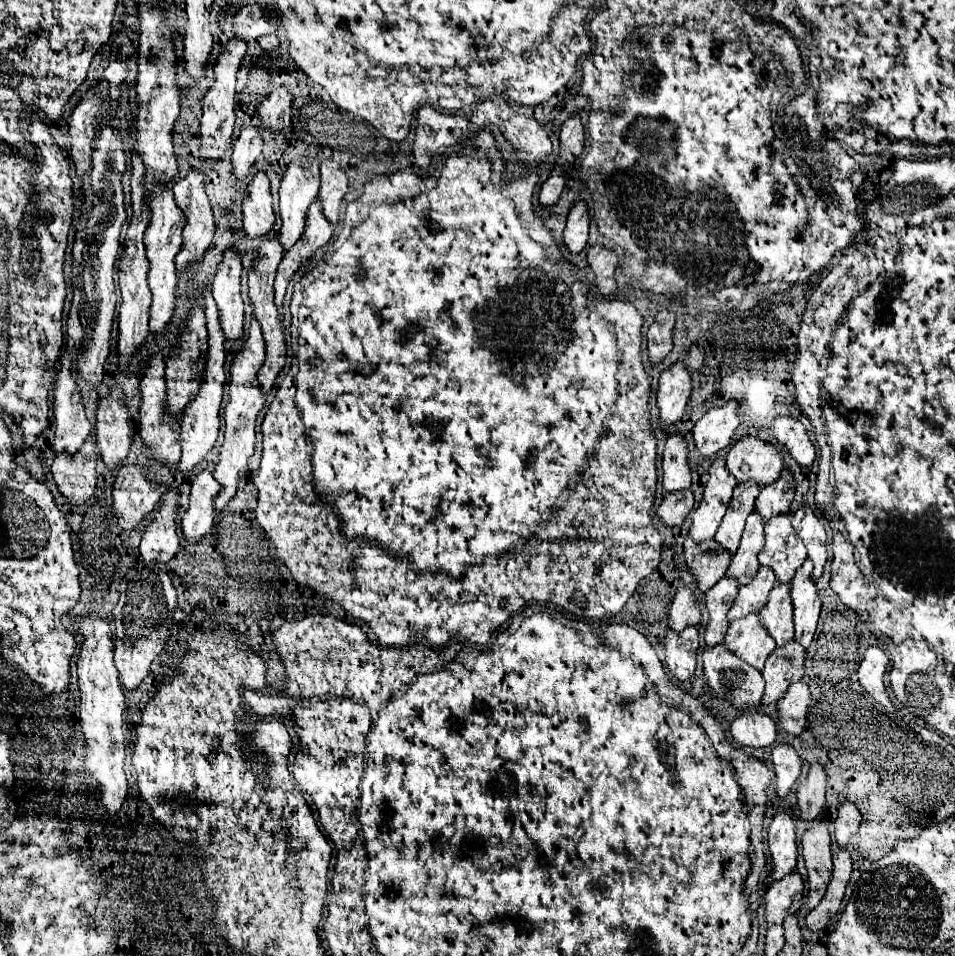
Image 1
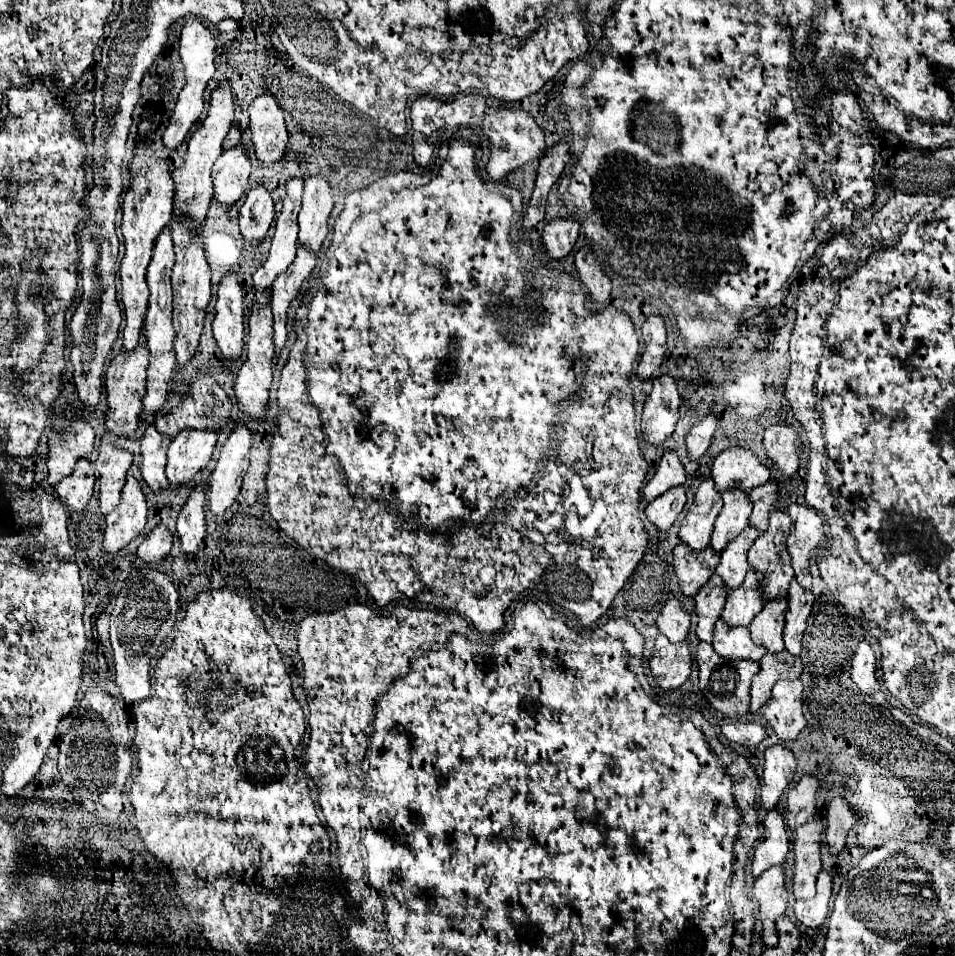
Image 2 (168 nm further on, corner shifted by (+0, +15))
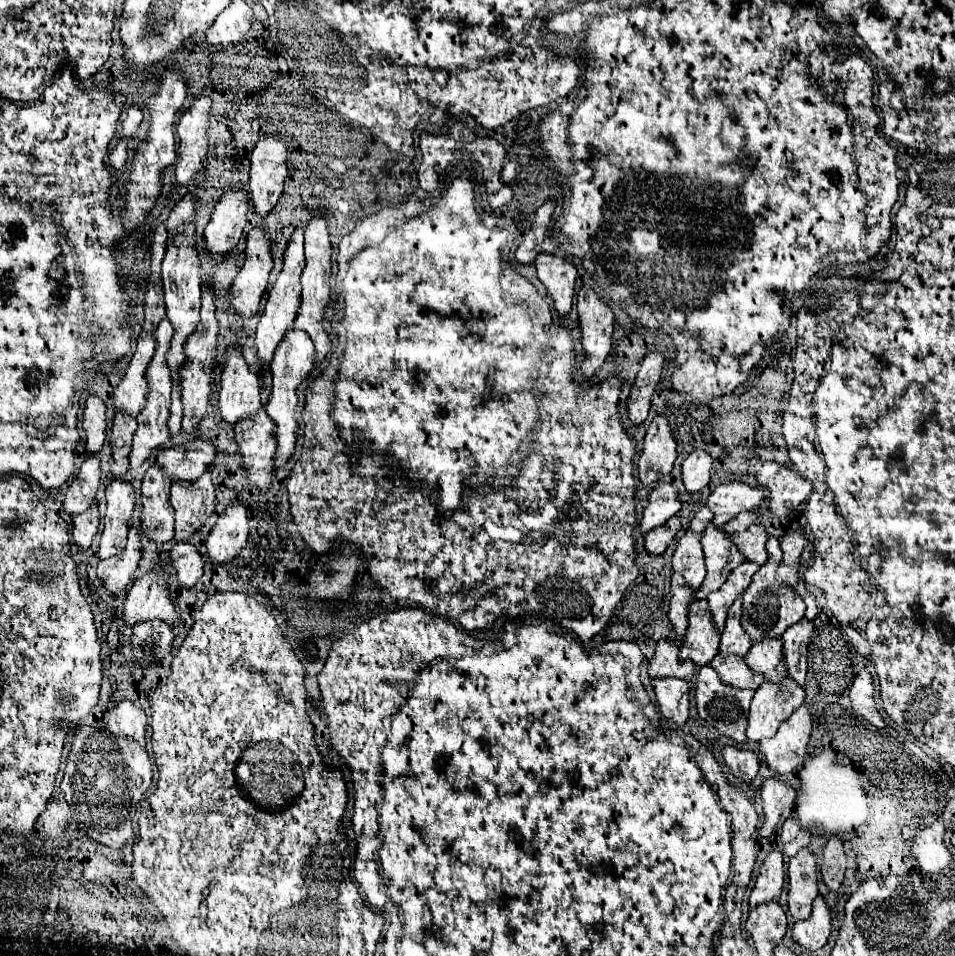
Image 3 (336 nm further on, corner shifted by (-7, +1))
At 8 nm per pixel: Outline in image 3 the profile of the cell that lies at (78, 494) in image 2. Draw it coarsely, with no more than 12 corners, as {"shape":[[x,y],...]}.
{"shape":[[97,506],[71,516],[73,540],[81,548],[91,544],[99,526]]}

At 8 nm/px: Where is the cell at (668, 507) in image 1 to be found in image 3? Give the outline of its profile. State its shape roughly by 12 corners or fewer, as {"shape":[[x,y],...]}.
{"shape":[[679,516],[645,534],[645,548],[663,554],[681,530]]}

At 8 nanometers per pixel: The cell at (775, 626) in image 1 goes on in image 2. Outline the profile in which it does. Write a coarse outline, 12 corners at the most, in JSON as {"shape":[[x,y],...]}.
{"shape":[[786,600],[766,604],[750,636],[766,652],[782,652]]}

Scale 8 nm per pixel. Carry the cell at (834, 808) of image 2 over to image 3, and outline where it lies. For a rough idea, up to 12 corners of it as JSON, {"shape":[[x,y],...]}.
{"shape":[[831,836],[823,850],[823,882],[837,890],[847,868],[845,848]]}

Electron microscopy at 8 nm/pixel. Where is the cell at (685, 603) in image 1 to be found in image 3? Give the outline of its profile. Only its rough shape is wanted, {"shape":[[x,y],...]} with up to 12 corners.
{"shape":[[671,638],[657,642],[649,676],[691,680],[693,662],[679,662],[679,644]]}

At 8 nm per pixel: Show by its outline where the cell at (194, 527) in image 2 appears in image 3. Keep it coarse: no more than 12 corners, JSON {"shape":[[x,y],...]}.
{"shape":[[175,544],[171,560],[179,584],[187,588],[205,564],[195,544]]}

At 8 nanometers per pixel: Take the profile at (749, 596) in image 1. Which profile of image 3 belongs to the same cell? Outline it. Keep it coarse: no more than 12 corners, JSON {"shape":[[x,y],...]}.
{"shape":[[741,598],[729,608],[721,654],[745,656],[749,638],[741,630]]}

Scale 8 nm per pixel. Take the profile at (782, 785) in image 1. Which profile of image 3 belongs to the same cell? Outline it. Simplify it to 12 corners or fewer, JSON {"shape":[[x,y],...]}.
{"shape":[[779,778],[761,786],[765,820],[761,836],[771,836],[785,808],[795,802],[795,788]]}

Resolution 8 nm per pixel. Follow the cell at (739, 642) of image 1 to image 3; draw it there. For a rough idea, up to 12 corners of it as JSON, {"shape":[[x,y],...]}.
{"shape":[[717,654],[711,666],[735,688],[757,690],[765,680],[745,666],[743,658]]}

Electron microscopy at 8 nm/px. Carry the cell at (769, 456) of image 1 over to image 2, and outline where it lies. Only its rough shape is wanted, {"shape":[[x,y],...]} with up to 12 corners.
{"shape":[[746,448],[724,450],[712,466],[718,492],[752,490],[770,470]]}

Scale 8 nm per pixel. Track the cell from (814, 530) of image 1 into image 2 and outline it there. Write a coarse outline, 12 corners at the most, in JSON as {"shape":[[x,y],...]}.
{"shape":[[792,504],[786,550],[798,584],[812,588],[810,554],[826,548],[824,522]]}

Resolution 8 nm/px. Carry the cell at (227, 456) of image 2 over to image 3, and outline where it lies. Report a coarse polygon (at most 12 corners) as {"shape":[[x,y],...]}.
{"shape":[[225,508],[205,546],[223,564],[247,544],[247,508]]}

